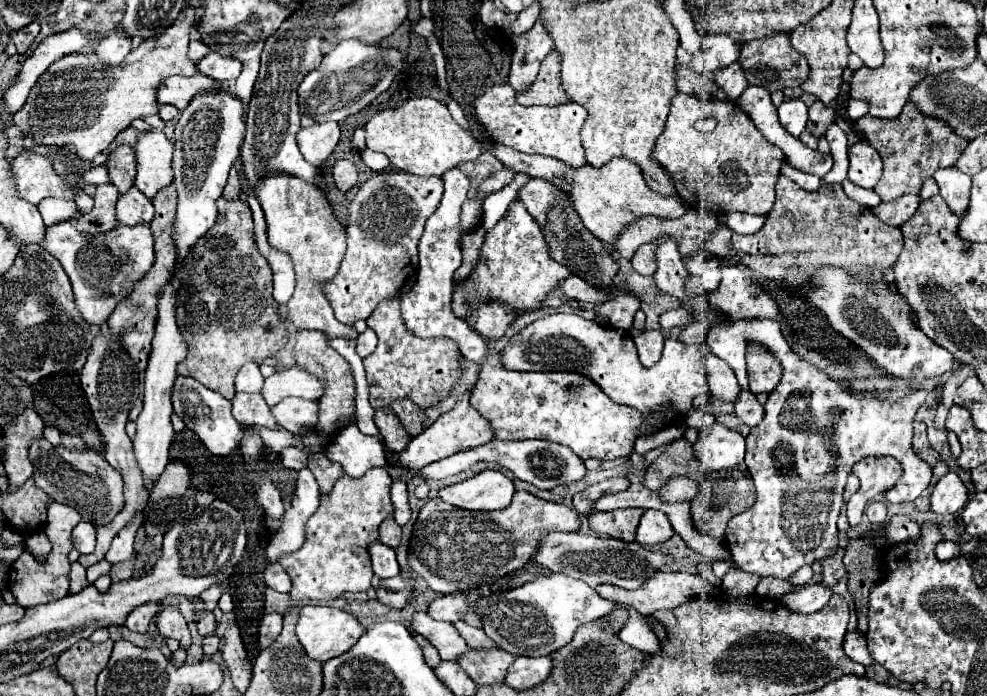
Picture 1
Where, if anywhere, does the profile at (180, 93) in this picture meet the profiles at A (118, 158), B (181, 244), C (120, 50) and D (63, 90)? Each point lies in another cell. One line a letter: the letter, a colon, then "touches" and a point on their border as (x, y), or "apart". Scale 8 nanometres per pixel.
A: apart
B: touches (199, 94)
C: apart
D: touches (169, 77)

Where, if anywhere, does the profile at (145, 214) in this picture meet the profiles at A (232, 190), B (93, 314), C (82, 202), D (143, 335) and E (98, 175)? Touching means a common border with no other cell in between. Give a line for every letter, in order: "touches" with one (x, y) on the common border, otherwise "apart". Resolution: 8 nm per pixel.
A: apart
B: touches (133, 225)
C: apart
D: touches (154, 211)
E: apart

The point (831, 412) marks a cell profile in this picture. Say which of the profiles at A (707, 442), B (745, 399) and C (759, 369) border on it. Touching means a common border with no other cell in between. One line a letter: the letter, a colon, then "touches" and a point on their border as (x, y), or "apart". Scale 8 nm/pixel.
A: touches (745, 451)
B: touches (762, 419)
C: touches (772, 354)

